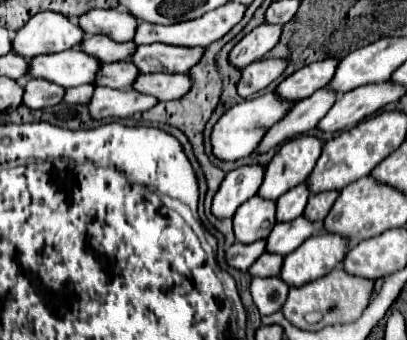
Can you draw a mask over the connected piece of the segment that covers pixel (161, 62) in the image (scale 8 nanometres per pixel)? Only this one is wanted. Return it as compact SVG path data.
M148 44L138 46L132 62L138 66L142 74L148 72L170 72L170 74L186 74L190 72L200 60L206 48L184 48L184 46L166 46L166 44Z

